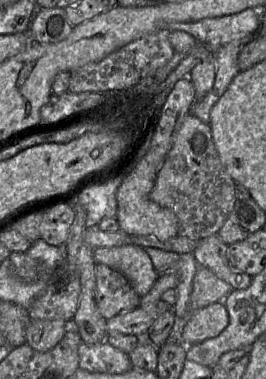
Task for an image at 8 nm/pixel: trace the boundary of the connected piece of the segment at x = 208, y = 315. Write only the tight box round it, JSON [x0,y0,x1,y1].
[182,302,229,347]

